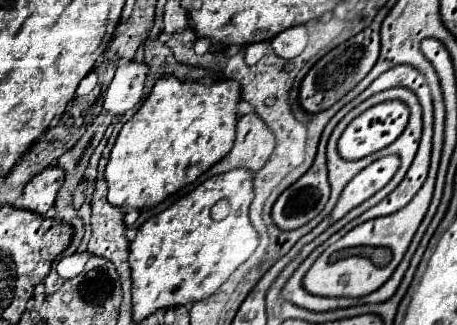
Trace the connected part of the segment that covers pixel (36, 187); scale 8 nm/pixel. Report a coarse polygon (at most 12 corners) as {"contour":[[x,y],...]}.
{"contour":[[59,166],[45,168],[23,192],[23,208],[45,214],[63,184]]}

